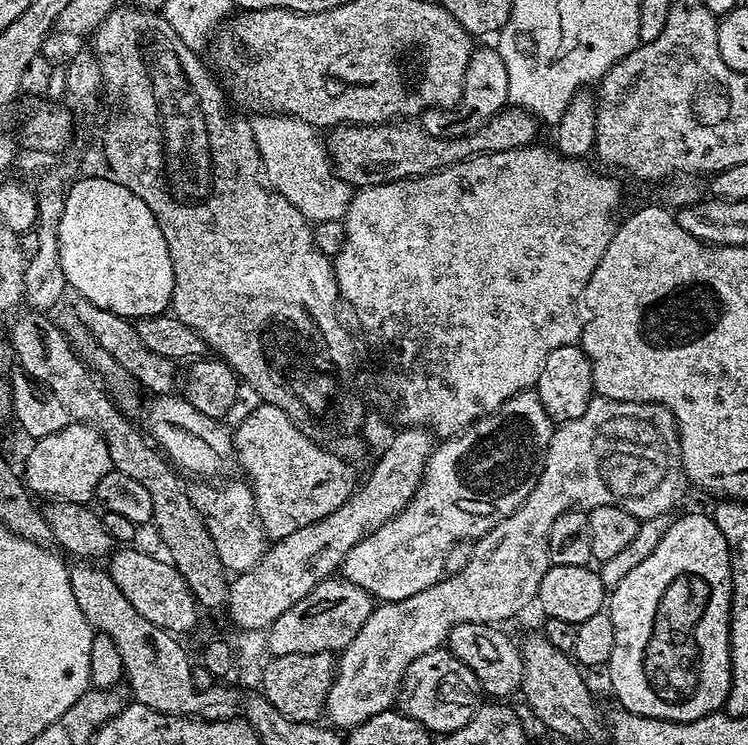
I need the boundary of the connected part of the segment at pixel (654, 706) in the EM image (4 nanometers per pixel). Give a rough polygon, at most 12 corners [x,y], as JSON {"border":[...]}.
{"border":[[711,515],[669,523],[611,589],[619,707],[727,705],[732,556]]}

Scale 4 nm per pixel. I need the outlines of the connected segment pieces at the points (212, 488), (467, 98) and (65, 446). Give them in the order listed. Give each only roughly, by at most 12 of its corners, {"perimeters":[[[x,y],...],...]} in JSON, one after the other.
{"perimeters":[[[244,482],[187,491],[229,573],[249,572],[266,537]],[[477,47],[455,111],[418,123],[449,140],[477,132],[509,107],[506,62]],[[69,422],[22,467],[45,501],[88,504],[113,471],[98,430]]]}

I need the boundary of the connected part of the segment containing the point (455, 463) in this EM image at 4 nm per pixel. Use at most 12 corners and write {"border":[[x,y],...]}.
{"border":[[529,390],[441,439],[343,579],[380,602],[445,575],[526,502],[554,422]]}

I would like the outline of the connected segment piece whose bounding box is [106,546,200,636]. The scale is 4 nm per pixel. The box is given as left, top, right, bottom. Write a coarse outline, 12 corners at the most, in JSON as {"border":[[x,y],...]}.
{"border":[[136,546],[106,570],[134,610],[182,636],[200,608],[182,574]]}

